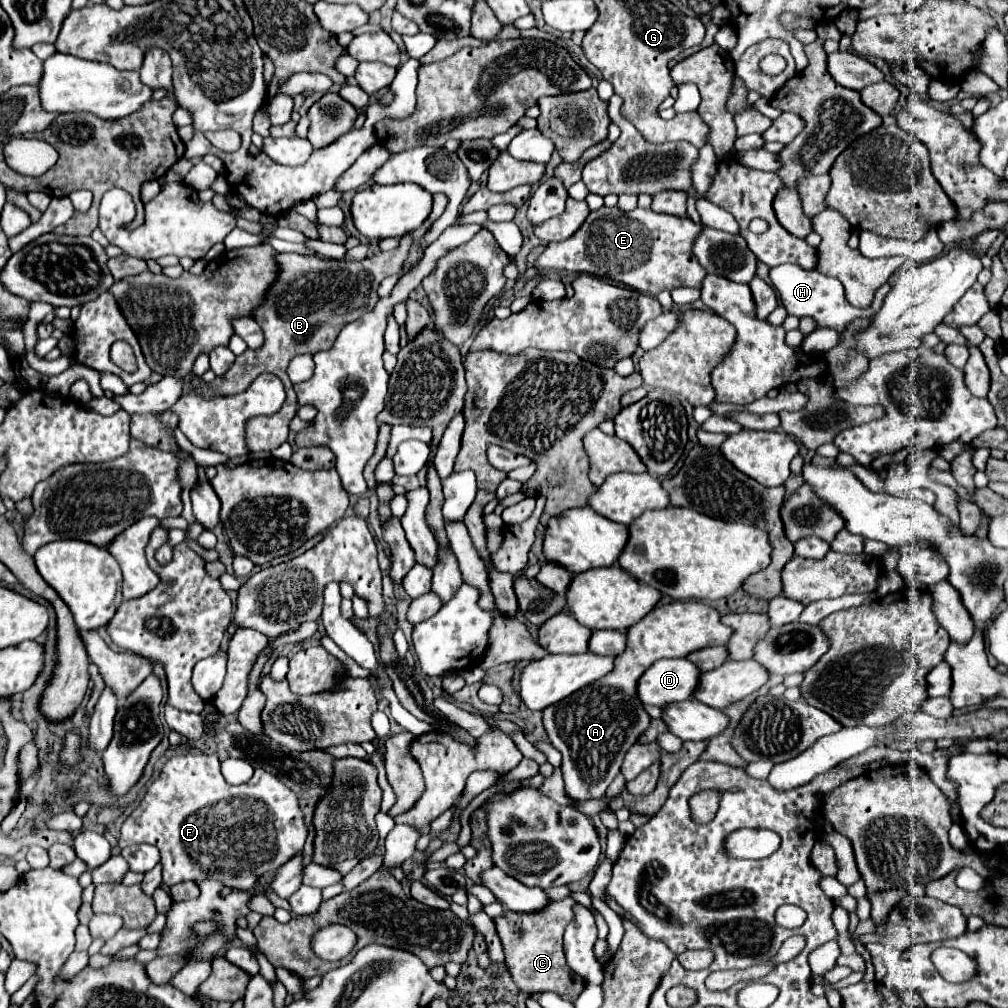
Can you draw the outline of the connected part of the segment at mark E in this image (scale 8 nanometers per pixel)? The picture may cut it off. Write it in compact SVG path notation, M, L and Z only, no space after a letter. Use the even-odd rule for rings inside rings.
M601 207L591 211L583 227L567 241L549 243L543 255L535 261L539 269L559 269L573 273L591 273L601 279L625 283L627 287L657 295L663 289L703 287L705 271L691 255L691 245L701 225L675 215L659 215L651 209L633 209L623 213L619 207Z

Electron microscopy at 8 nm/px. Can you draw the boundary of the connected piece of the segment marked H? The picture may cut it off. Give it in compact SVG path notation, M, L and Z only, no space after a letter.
M779 265L779 267L771 269L771 281L773 281L773 285L775 285L775 289L781 297L781 303L785 305L789 315L795 315L799 319L811 317L811 319L815 319L817 329L833 329L841 337L847 331L847 325L853 323L855 319L871 319L881 309L881 305L885 301L885 295L891 289L889 285L879 287L877 293L875 293L873 303L865 309L857 309L851 303L847 303L847 297L845 297L845 291L843 291L843 285L839 283L839 279L823 275L817 269L807 271L807 269L795 267L795 265Z

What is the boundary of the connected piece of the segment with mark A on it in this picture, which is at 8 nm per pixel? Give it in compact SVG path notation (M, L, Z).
M673 601L667 605L657 605L639 623L627 629L627 647L623 655L615 657L615 671L611 671L611 675L605 675L603 679L597 679L597 683L583 687L583 691L575 691L575 695L569 695L567 699L543 709L543 727L547 731L547 737L551 745L563 755L565 791L569 797L573 797L575 801L605 797L609 783L619 773L619 767L623 763L627 749L635 745L635 741L649 727L649 721L651 721L641 701L637 699L637 691L635 691L637 679L653 661L661 657L687 657L691 651L697 651L697 649L725 645L733 631L725 627L719 621L719 617L721 615L713 607L701 601Z

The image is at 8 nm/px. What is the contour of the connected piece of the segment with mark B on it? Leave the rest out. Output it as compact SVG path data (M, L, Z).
M407 233L401 237L399 247L395 247L393 251L377 253L377 255L367 257L357 263L321 261L315 257L301 257L295 253L277 255L281 273L279 273L277 281L273 283L273 287L269 289L265 305L253 313L255 321L261 325L261 329L265 333L263 347L257 351L247 349L245 353L241 353L235 359L233 367L223 377L217 377L211 383L193 381L193 385L191 385L193 391L203 391L203 393L215 391L219 395L237 395L237 393L243 393L249 387L249 383L255 377L259 377L261 373L273 373L283 381L285 393L287 393L283 407L275 415L253 417L247 421L245 443L251 453L273 451L281 443L287 441L289 423L295 417L295 409L297 409L297 397L295 397L293 385L287 377L289 361L303 353L313 355L321 349L329 349L335 343L339 331L347 325L347 315L349 315L349 321L353 321L359 315L363 315L365 311L371 311L375 307L375 303L379 301L379 295L377 295L379 283L385 277L401 271L407 255L411 251L413 241L415 241L413 235Z

